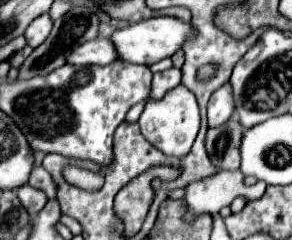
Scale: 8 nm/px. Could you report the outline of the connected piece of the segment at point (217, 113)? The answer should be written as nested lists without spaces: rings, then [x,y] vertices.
[[[224,83],[220,89],[216,89],[208,101],[208,125],[218,127],[226,123],[234,113],[232,105],[232,85]]]

